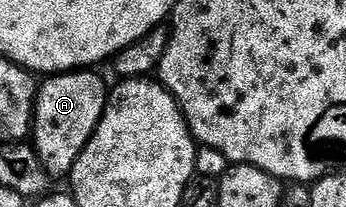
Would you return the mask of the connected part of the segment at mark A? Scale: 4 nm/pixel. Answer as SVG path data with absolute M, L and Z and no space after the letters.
M91 68L48 75L39 82L36 109L32 112L30 141L49 178L67 178L71 174L78 155L84 150L102 119L104 108L108 105L109 92L110 85Z

